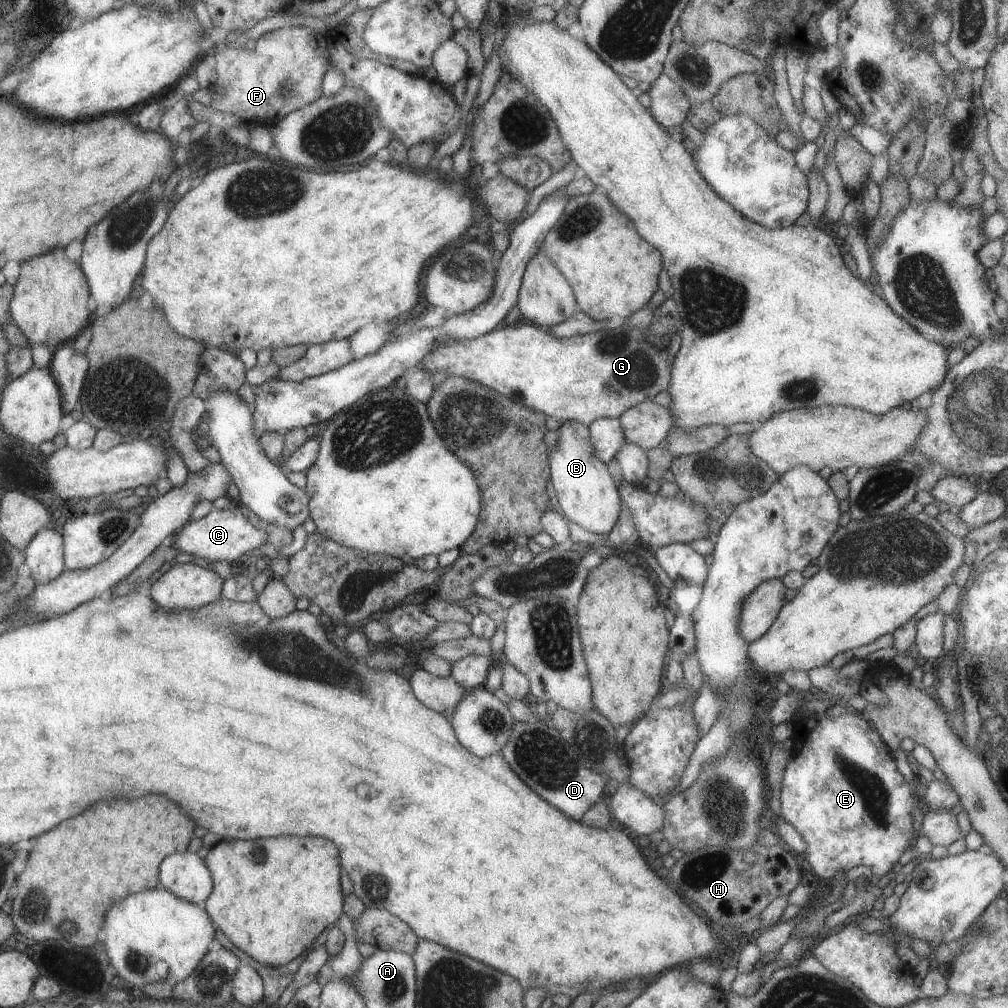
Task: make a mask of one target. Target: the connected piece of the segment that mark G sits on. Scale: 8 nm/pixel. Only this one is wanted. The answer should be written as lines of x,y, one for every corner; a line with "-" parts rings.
533,323
521,326
497,326
481,336
467,339
447,339
437,343
415,366
415,369
433,374
442,372
478,382
501,396
520,405
525,404
534,411
547,414
560,421
577,421
588,425
601,417
618,417
624,410
637,403
652,400
657,392
666,390
670,381
672,362
680,347
679,331
655,336
645,329
627,328
623,324
613,330
601,329
586,335
556,337
544,327

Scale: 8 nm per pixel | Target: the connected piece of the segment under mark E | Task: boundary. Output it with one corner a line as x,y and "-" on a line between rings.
824,712
811,713
802,717
803,729
797,732
793,737
792,755
788,758
787,764
783,770
783,775
780,782
780,814
783,819
791,824
793,828
800,834
802,840
806,844
805,851
800,855
801,859
807,862
813,873
820,879
833,878
833,875
838,870
848,871
850,868
855,868
859,864
869,866
872,870
872,875
882,877
891,870
891,867
899,860
899,856
905,850
912,849
916,841
913,838
913,818
911,818
911,810
913,806
923,807
922,801
914,795
914,789
909,787
909,784
903,780
903,776
899,774
895,766
895,760
890,749
883,743
879,734
869,725
869,723
858,713
848,713
836,717
828,717

